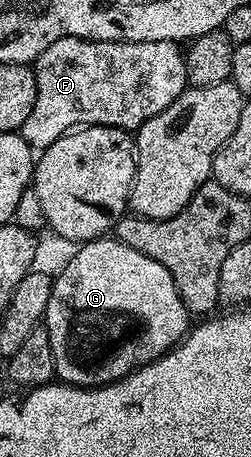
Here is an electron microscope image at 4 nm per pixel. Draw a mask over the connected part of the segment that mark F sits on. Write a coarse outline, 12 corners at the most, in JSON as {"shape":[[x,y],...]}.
{"shape":[[63,37],[36,57],[43,151],[125,131],[189,88],[175,41]]}

